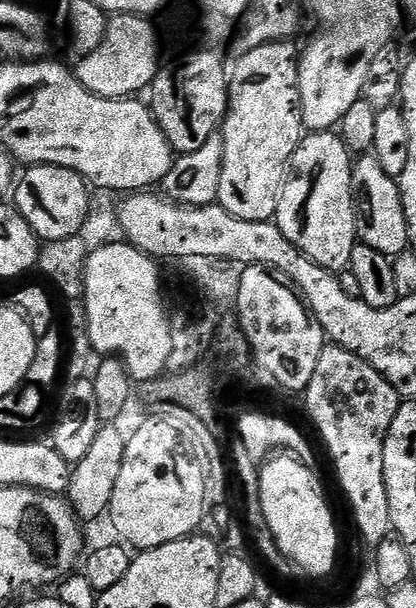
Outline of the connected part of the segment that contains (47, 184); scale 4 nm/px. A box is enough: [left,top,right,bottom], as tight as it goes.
[16,165,92,243]

